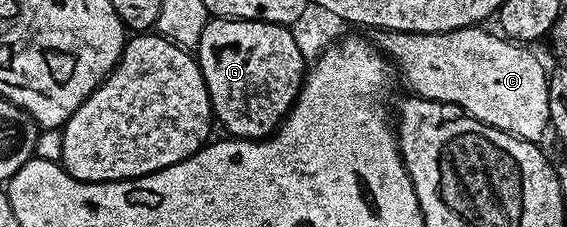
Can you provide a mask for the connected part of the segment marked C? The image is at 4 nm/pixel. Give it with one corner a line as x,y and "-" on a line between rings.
483,27
458,29
457,31
445,31
444,33
389,33
383,31
378,34
379,41
377,40
377,45
389,58
392,66
397,70
398,76
402,80
403,77
407,80
407,85
411,88
410,92
412,94
418,95
425,100
441,101
444,105
454,107
456,110
462,111
466,116
475,118
481,124
491,125
493,128
499,128
503,132
512,133
523,141
530,141
532,143
542,142
542,137
545,135
548,136
549,133
548,66
545,67
539,62
538,55
531,50
534,48
524,47
522,44
516,43
500,35
498,32
495,33
486,33

